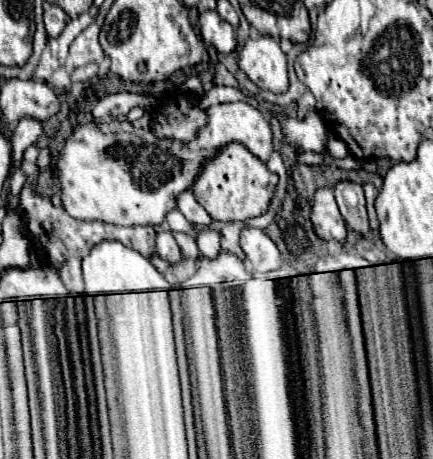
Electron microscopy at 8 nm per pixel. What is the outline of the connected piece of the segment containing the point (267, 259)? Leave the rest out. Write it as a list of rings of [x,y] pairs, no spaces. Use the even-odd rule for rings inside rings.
[[[243,228],[241,248],[255,272],[269,272],[279,268],[281,264],[281,256],[275,242],[261,228]]]

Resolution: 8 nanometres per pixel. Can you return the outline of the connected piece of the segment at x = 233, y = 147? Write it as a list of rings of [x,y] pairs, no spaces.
[[[231,142],[223,146],[213,158],[201,164],[199,176],[191,184],[191,192],[197,196],[197,202],[209,212],[213,220],[247,220],[259,216],[267,210],[269,200],[275,192],[277,176],[267,170],[267,166],[253,156],[243,144]]]

